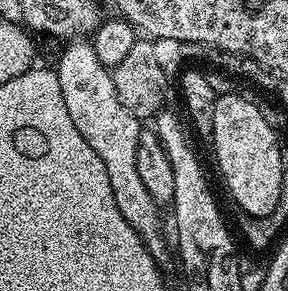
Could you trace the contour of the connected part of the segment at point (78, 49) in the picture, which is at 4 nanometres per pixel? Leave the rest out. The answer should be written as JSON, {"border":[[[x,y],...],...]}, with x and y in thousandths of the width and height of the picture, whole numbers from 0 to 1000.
{"border":[[[264,134],[222,168],[208,213],[188,223],[201,258],[201,285],[215,285],[215,340],[229,340],[229,381],[243,381],[243,409],[257,409],[257,436],[285,460],[285,478],[326,505],[326,533],[354,546],[368,574],[368,605],[382,615],[382,656],[396,656],[396,698],[410,698],[410,725],[424,725],[424,753],[465,780],[472,804],[500,828],[514,869],[542,907],[580,914],[590,832],[569,808],[563,718],[521,684],[521,656],[493,632],[479,605],[476,522],[479,464],[493,440],[490,405],[451,395],[438,364],[410,340],[410,313],[396,313],[396,271],[375,234],[326,189],[316,137]]]}

